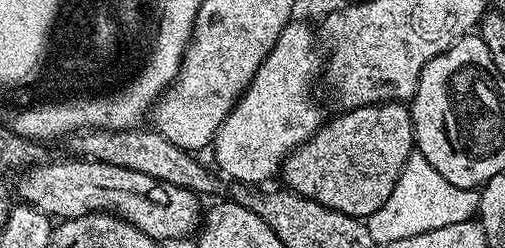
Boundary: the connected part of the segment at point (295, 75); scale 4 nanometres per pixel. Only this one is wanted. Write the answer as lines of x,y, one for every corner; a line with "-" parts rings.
300,18
290,20
213,135
211,153
216,171
222,177
230,176
230,181
250,186
264,185
264,180
276,177
286,156
310,140
323,123
321,108
313,101
313,83
322,72
323,52
314,29
312,32

